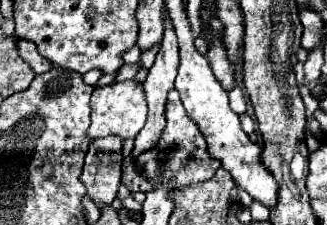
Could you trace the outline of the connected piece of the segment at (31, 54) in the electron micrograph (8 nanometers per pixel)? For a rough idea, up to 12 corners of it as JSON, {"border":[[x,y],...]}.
{"border":[[18,38],[16,46],[20,56],[36,74],[52,68],[52,62],[44,58],[32,46]]}

